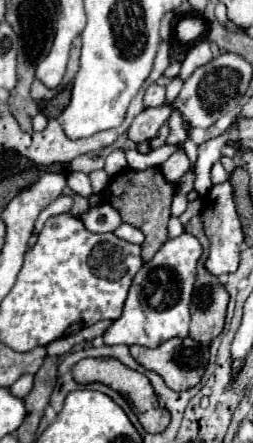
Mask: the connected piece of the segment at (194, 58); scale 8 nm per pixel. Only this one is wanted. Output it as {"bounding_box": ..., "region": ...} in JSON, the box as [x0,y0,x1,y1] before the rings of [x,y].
{"bounding_box":[179,40,213,80],"region":[[[201,40],[201,42],[195,44],[195,46],[189,50],[189,54],[185,56],[185,60],[183,60],[183,64],[181,64],[179,76],[181,76],[183,80],[187,80],[195,68],[207,64],[211,58],[213,58],[213,56],[211,56],[209,42],[207,42],[207,40]]]}

